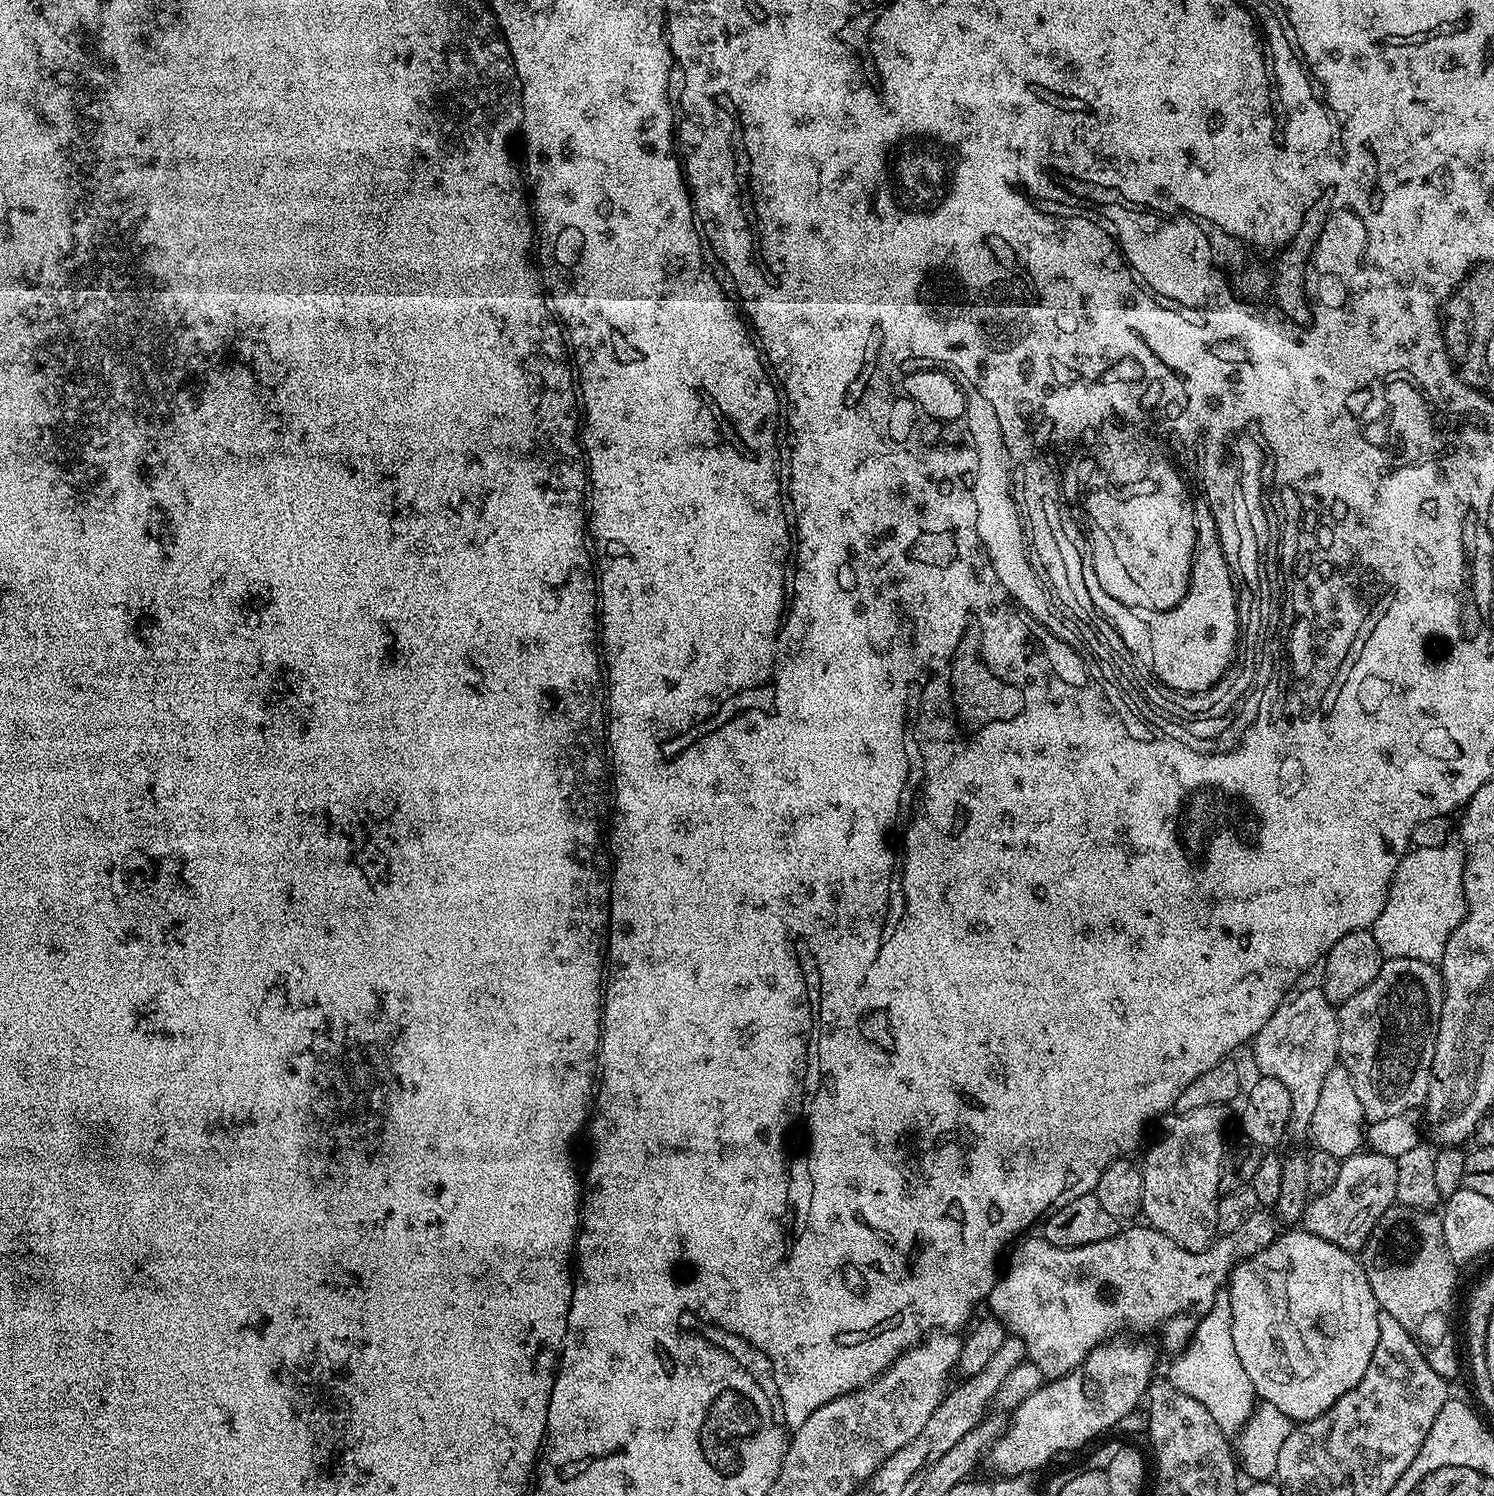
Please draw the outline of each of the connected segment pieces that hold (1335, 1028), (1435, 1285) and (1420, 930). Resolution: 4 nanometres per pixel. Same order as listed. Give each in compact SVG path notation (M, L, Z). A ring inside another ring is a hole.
M1301 987L1295 995L1280 1004L1278 1010L1274 1010L1270 1022L1266 1022L1266 1026L1262 1026L1262 1030L1258 1030L1258 1034L1250 1041L1252 1056L1256 1059L1257 1073L1260 1076L1278 1078L1278 1082L1282 1082L1282 1086L1290 1090L1292 1109L1288 1131L1293 1137L1309 1135L1314 1109L1322 1091L1322 1078L1326 1078L1326 1073L1337 1064L1340 1055L1340 1017L1337 1009L1326 998L1323 987L1303 988Z
M1388 1208L1386 1214L1378 1218L1375 1230L1362 1249L1362 1263L1377 1304L1383 1311L1398 1318L1398 1322L1402 1322L1402 1330L1416 1339L1416 1343L1424 1349L1424 1357L1426 1362L1430 1362L1430 1370L1434 1370L1434 1374L1449 1382L1455 1381L1455 1376L1460 1372L1460 1360L1462 1364L1461 1353L1460 1356L1456 1353L1456 1336L1452 1333L1452 1299L1456 1296L1458 1265L1446 1250L1440 1216L1435 1211L1422 1208Z
M1456 842L1433 848L1412 848L1402 857L1396 873L1392 875L1392 885L1388 888L1382 914L1378 914L1370 929L1380 947L1381 957L1414 958L1429 962L1442 959L1450 934L1454 934L1468 913L1468 903L1464 897L1464 858L1463 847Z

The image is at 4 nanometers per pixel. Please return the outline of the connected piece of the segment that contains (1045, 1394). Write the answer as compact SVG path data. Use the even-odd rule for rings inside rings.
M1116 1338L1107 1344L1100 1344L1073 1372L1065 1376L1049 1379L1041 1384L1026 1402L1022 1402L1011 1413L1008 1429L993 1439L992 1447L986 1453L986 1460L1001 1477L1033 1474L1044 1468L1059 1452L1072 1452L1083 1444L1091 1442L1095 1436L1103 1434L1107 1428L1115 1429L1126 1414L1137 1411L1145 1399L1149 1384L1154 1379L1152 1371L1156 1368L1156 1352L1140 1338Z

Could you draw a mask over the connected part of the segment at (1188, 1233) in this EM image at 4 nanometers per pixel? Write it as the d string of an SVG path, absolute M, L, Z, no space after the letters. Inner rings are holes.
M1222 1104L1201 1106L1199 1110L1186 1110L1168 1114L1159 1121L1161 1136L1152 1144L1139 1165L1142 1174L1142 1216L1157 1232L1166 1234L1178 1246L1191 1252L1200 1252L1217 1239L1216 1204L1221 1198L1220 1167L1224 1161L1224 1119L1229 1109Z

